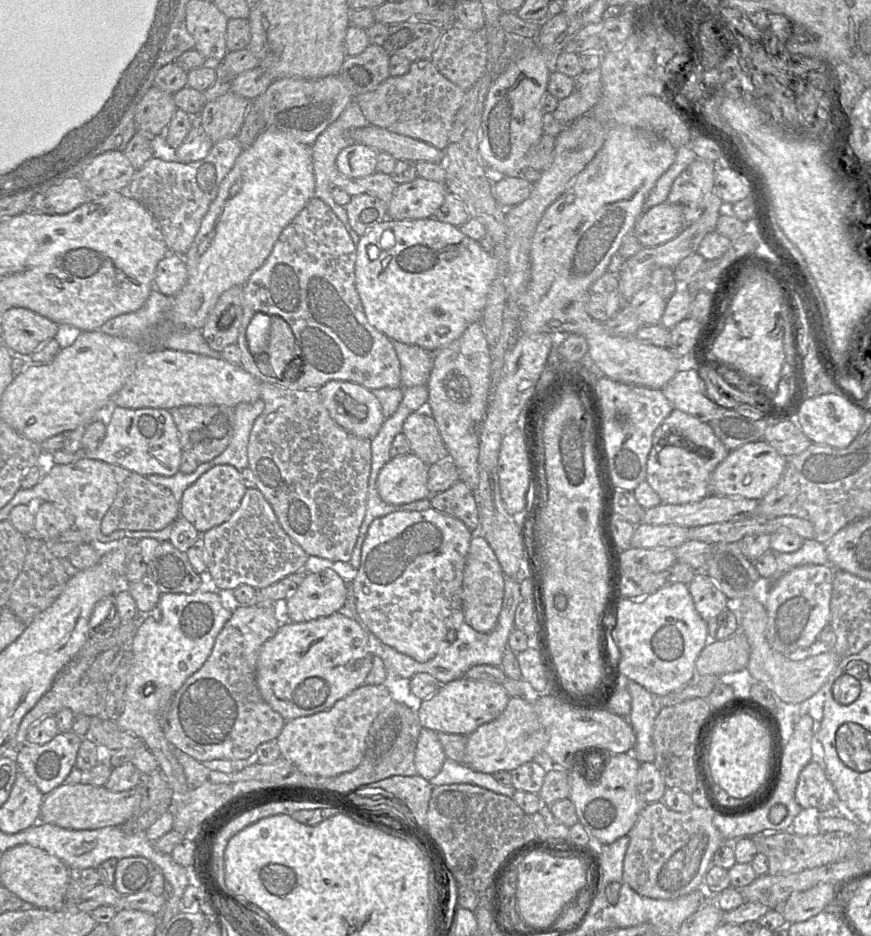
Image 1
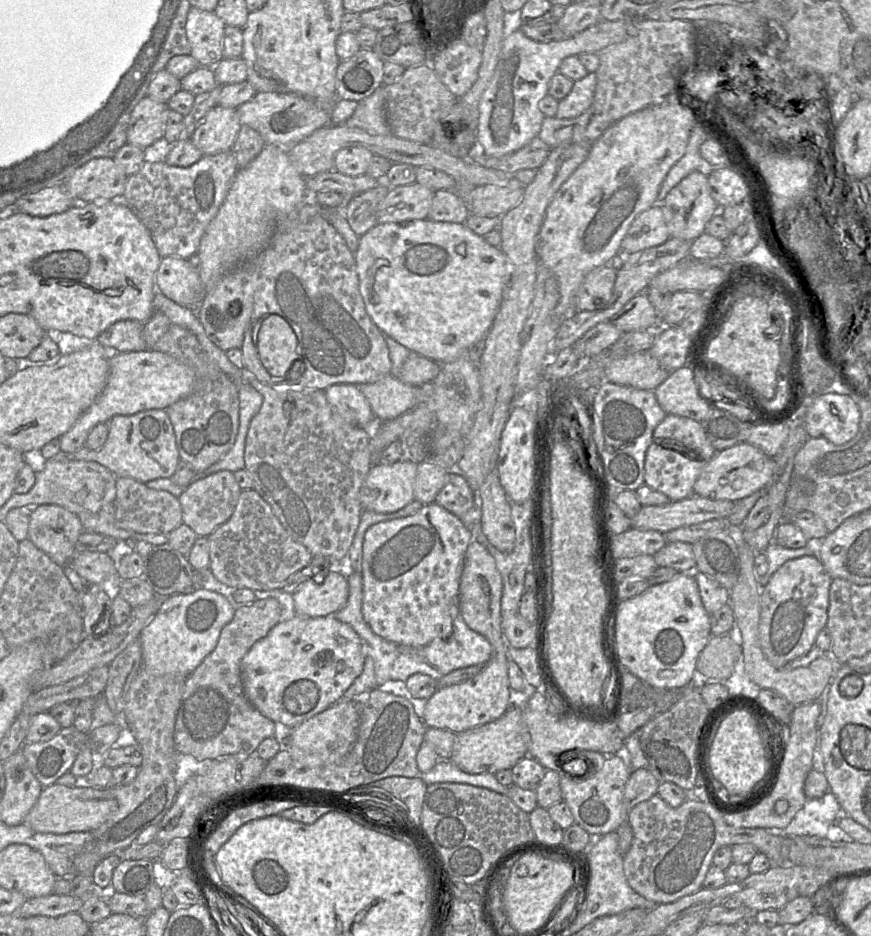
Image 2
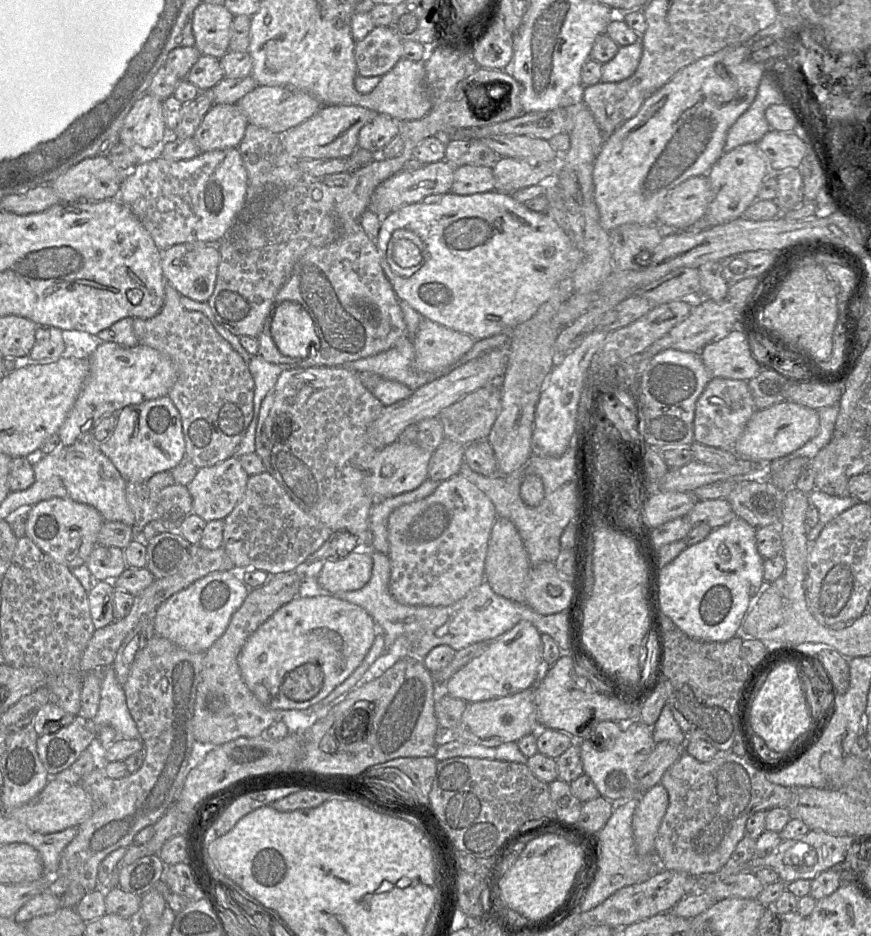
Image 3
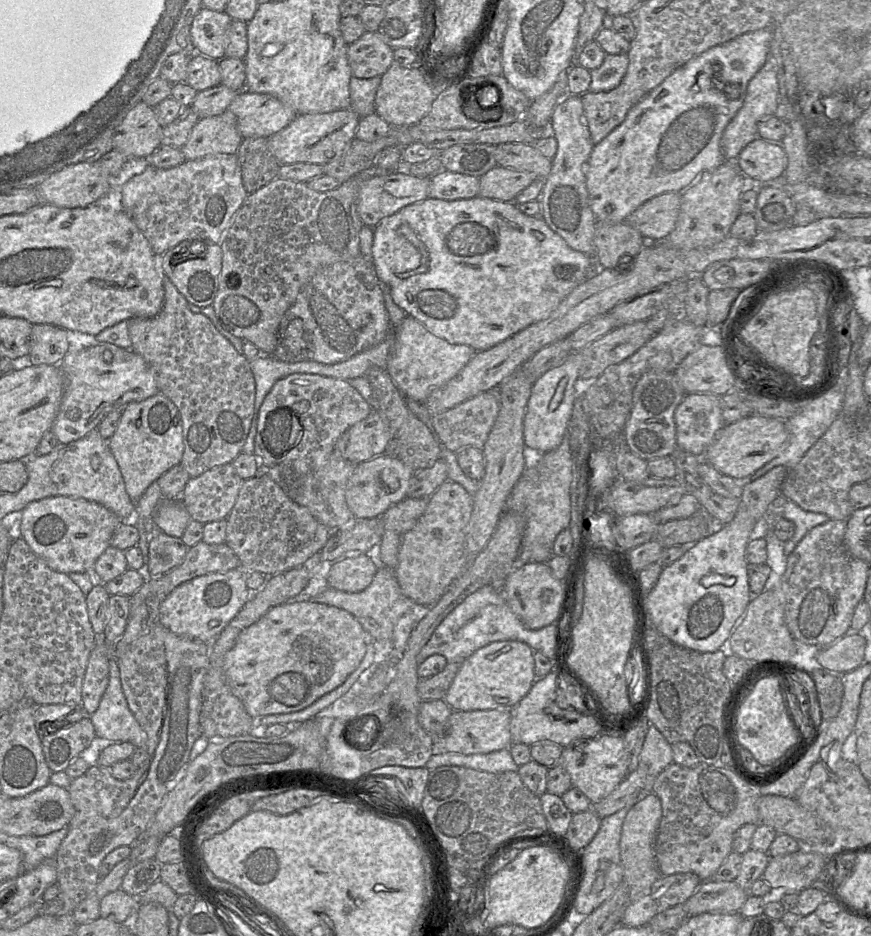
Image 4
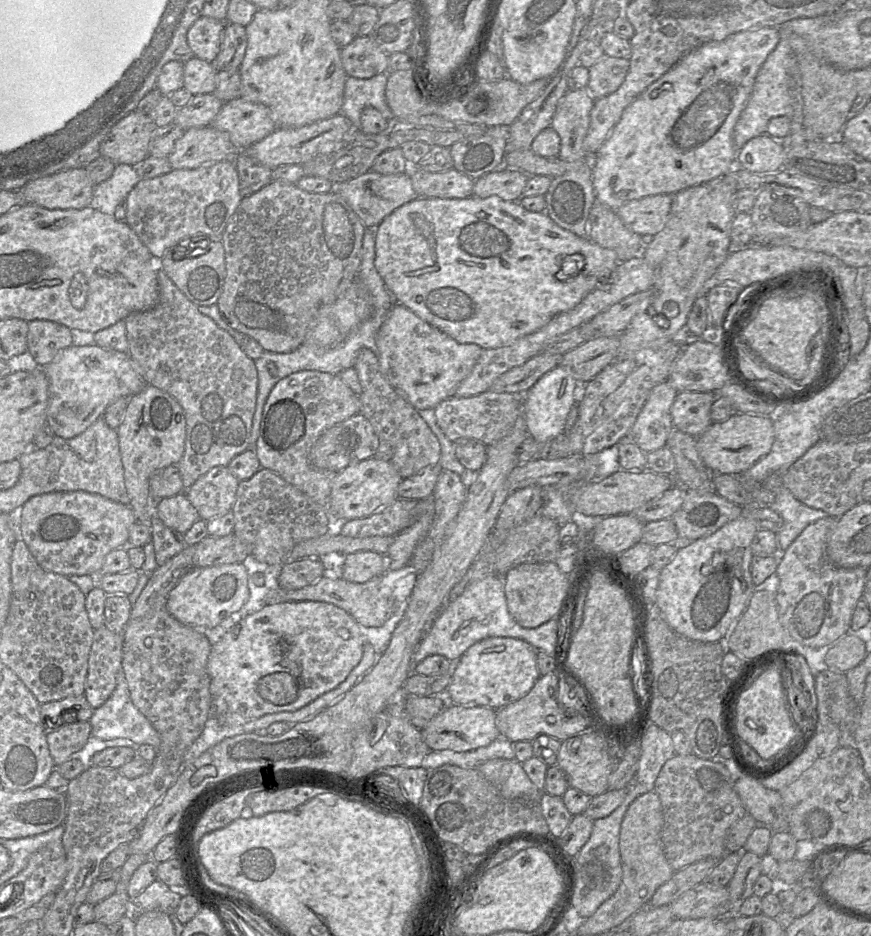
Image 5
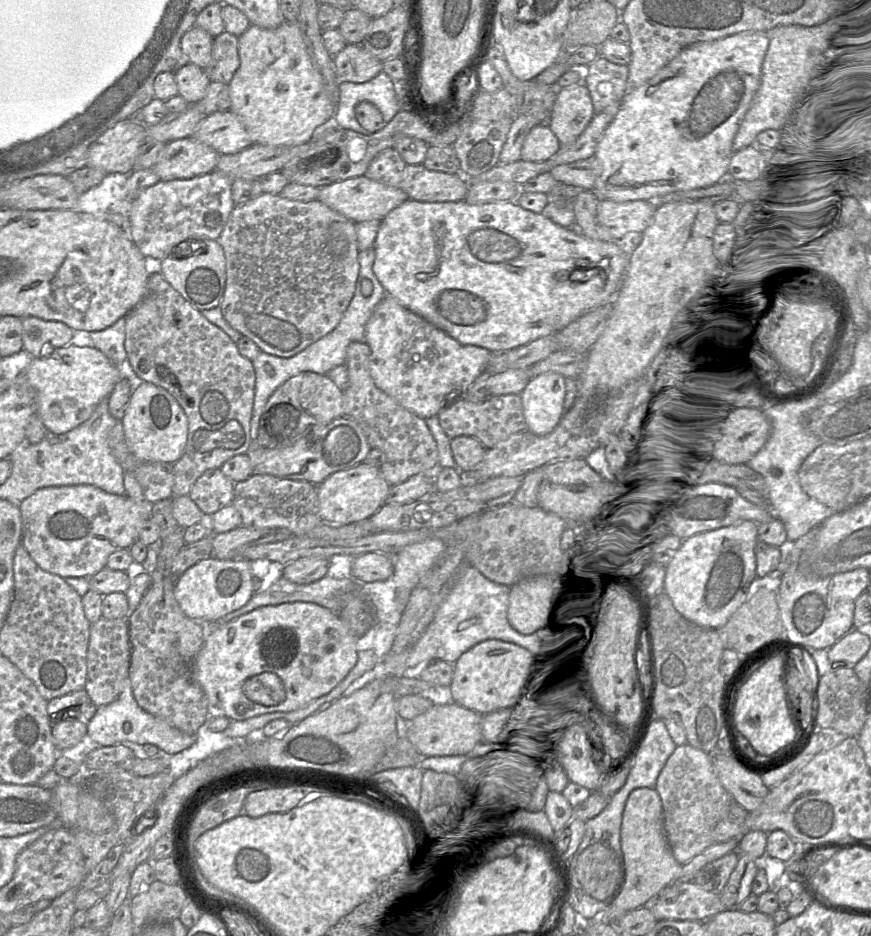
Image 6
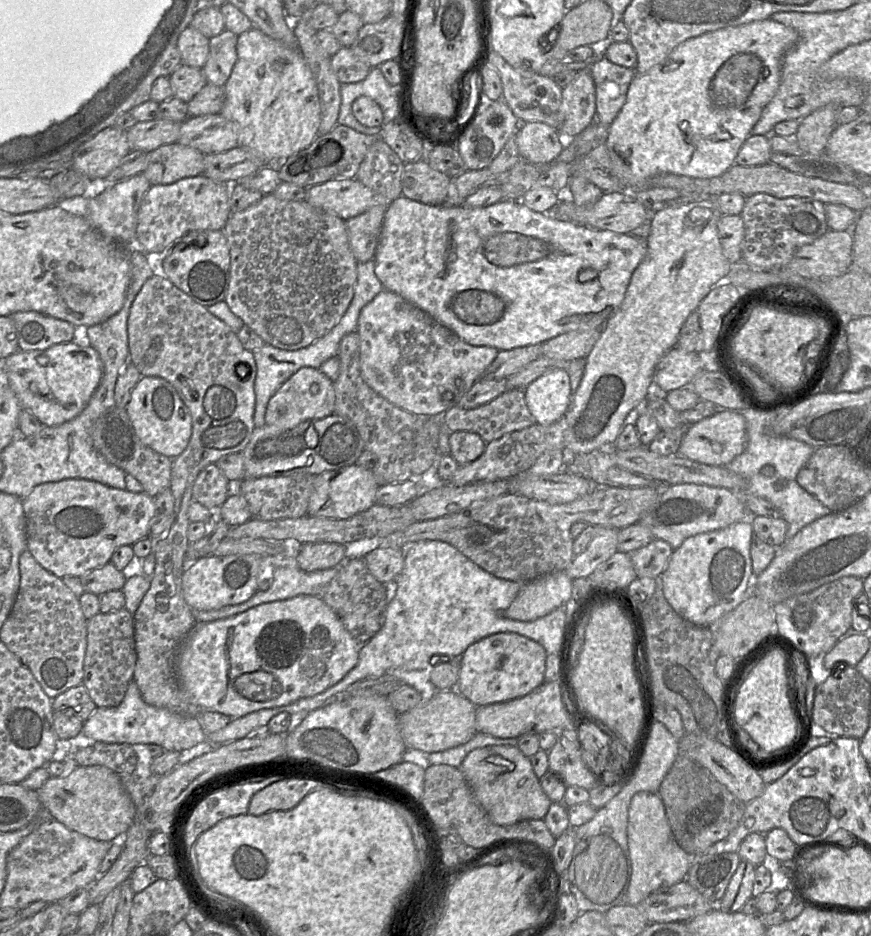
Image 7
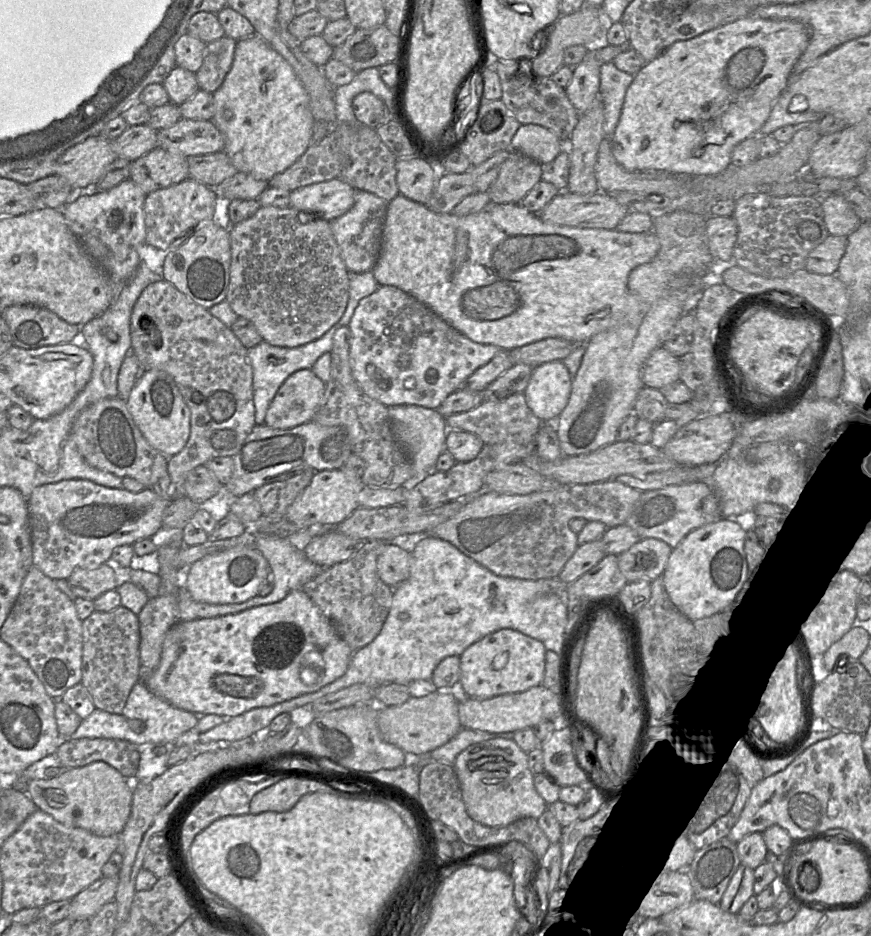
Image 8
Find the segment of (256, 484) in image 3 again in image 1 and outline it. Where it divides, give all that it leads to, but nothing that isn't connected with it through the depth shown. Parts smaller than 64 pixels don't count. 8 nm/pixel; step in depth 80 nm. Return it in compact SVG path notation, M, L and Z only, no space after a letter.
M256 487L246 490L240 506L227 521L201 537L207 553L206 572L222 589L234 590L246 584L258 591L300 572L308 559L307 553L282 529L270 504Z

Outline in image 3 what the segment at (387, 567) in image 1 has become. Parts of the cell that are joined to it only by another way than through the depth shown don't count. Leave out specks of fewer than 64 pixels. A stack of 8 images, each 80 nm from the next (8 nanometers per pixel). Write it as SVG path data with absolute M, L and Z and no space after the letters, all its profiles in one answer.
M460 474L440 482L429 496L395 509L387 524L392 596L405 605L450 606L480 585L485 580L487 547L496 518L497 512L489 497Z

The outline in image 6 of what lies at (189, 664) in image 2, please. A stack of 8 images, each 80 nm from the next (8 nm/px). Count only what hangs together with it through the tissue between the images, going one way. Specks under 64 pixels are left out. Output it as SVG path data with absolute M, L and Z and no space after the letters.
M208 557L187 569L176 581L174 596L186 616L199 622L213 622L244 606L253 596L250 561Z

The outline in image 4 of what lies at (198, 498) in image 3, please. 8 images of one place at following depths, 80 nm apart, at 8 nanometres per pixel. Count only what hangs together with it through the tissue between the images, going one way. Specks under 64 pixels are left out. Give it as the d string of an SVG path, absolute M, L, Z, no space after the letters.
M232 463L190 478L181 496L192 520L206 523L227 519L243 485Z

